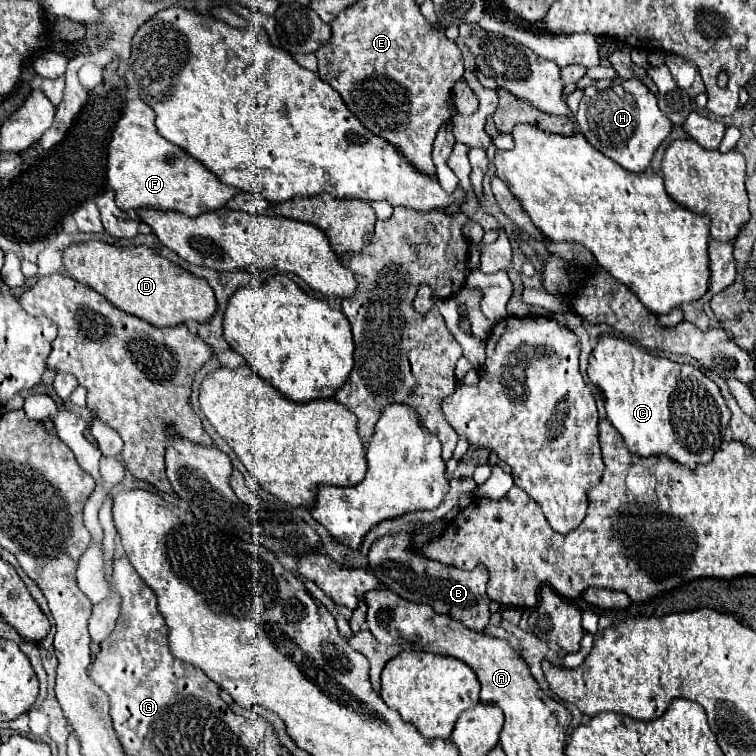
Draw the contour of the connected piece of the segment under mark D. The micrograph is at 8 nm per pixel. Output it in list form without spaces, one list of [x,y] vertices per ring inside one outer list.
[[[105,242],[71,244],[63,250],[65,270],[77,282],[103,294],[115,308],[153,326],[175,326],[187,320],[209,322],[217,310],[215,292],[203,280],[165,260],[147,246],[115,246]]]

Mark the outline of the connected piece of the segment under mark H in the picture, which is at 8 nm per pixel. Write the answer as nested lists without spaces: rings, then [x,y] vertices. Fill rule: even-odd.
[[[637,78],[599,80],[583,88],[583,98],[575,114],[579,132],[607,158],[629,172],[645,172],[659,144],[669,136],[673,124],[659,110],[657,96]]]

